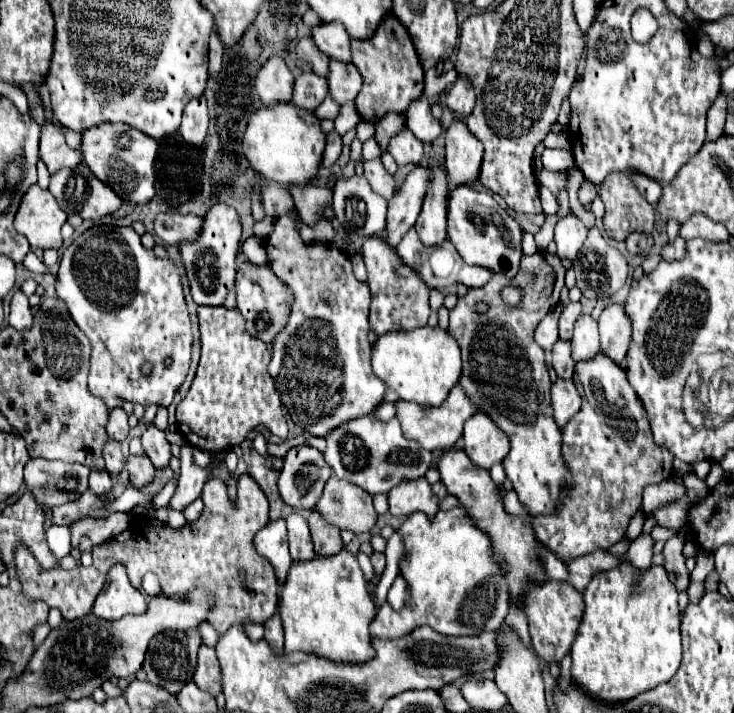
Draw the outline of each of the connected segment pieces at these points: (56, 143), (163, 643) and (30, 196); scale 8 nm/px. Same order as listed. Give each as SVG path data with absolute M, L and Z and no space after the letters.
M38 85L36 91L44 99L44 109L46 109L46 123L42 125L42 137L40 137L40 157L48 165L50 173L58 173L60 169L74 169L76 165L82 163L80 151L70 149L62 137L62 133L54 127L52 123L52 111L50 111L50 99L48 99L48 89L46 85Z
M186 629L186 631L166 631L166 639L154 641L148 651L146 659L142 665L142 671L146 673L146 679L154 685L164 687L170 693L178 693L186 683L192 681L194 669L196 669L196 653L200 647L200 635L196 629Z
M34 183L22 197L14 217L14 229L24 235L32 249L60 249L60 227L66 223L66 213L48 189Z

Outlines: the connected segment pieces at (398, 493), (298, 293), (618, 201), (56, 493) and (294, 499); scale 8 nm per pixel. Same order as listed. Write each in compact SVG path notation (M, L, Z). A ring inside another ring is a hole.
M424 477L406 479L388 491L388 507L390 507L390 513L396 517L412 515L416 511L422 511L428 517L434 517L434 513L438 513L438 499L434 497Z
M290 211L290 213L284 213L282 217L278 217L274 221L274 231L270 237L264 239L264 247L266 247L266 257L268 257L268 265L272 267L272 271L282 279L282 283L286 283L286 287L292 291L292 309L290 309L290 315L288 315L288 323L286 327L274 337L274 343L272 343L272 361L268 365L268 373L270 377L274 379L276 383L276 389L280 393L280 399L286 407L286 411L290 413L292 421L306 433L310 435L316 435L316 437L324 437L324 433L328 433L328 429L334 429L336 425L344 423L344 421L350 421L352 417L362 417L362 415L368 415L370 411L374 411L382 397L384 397L384 391L386 391L386 385L372 373L372 367L370 367L370 341L368 341L368 311L370 311L370 289L366 283L358 281L352 273L352 265L350 265L350 257L340 251L334 243L304 243L302 237L300 237L300 229L298 229L298 217L296 217L296 211Z
M614 171L600 185L600 199L606 205L604 229L616 241L624 241L630 231L654 233L654 207L638 193L626 171Z
M30 459L24 467L26 487L32 489L48 509L82 495L88 489L88 475L90 469L84 465L50 459Z
M308 445L292 447L284 457L284 467L278 477L278 489L280 489L280 495L286 505L290 505L298 511L312 509L318 503L322 489L324 489L324 483L330 479L330 475L332 475L332 469L328 469L324 455L318 449L312 449Z

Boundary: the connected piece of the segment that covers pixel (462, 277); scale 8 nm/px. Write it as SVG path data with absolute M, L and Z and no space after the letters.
M410 229L398 243L398 255L406 265L410 265L412 269L416 269L422 275L422 279L426 281L426 285L430 285L430 289L442 289L452 283L464 283L466 287L482 287L490 279L490 269L480 267L480 265L466 265L464 259L460 257L460 253L456 251L456 247L448 239L442 245L428 249L426 245L422 245L422 241L418 239L414 229Z

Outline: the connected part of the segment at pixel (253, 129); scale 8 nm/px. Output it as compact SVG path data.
M276 103L252 113L242 139L242 149L252 169L264 179L276 181L284 187L292 183L306 185L320 167L324 139L326 137L320 129L320 121L314 113L298 109L292 103Z

